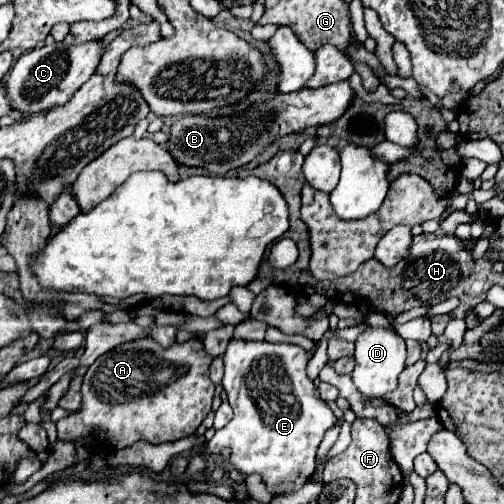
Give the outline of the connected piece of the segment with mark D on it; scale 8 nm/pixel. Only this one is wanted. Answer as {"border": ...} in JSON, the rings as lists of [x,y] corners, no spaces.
{"border":[[[366,328],[356,340],[356,366],[352,370],[352,380],[364,400],[382,400],[386,392],[396,390],[398,376],[404,370],[406,344],[394,332],[386,328]]]}

